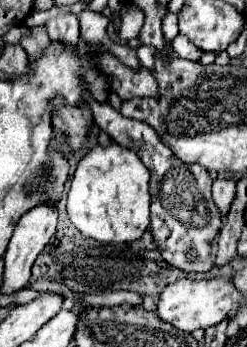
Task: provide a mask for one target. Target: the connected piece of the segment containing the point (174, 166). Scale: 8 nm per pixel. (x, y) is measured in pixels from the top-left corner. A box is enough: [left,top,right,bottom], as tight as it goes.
[89,102,221,274]

